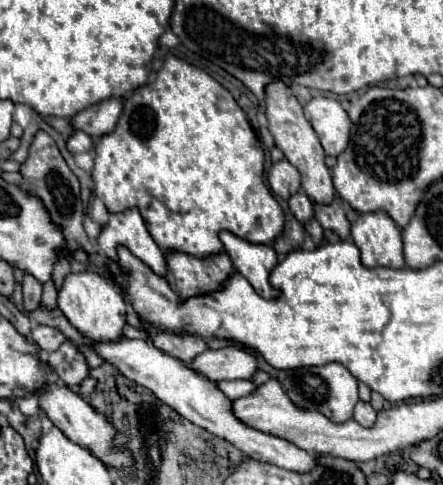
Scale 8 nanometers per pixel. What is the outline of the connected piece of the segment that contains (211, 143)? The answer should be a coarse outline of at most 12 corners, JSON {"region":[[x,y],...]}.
{"region":[[169,54],[93,148],[163,252],[273,244],[285,216],[235,98]]}

